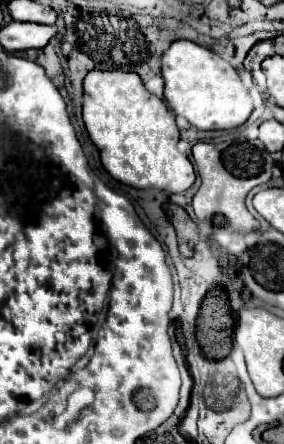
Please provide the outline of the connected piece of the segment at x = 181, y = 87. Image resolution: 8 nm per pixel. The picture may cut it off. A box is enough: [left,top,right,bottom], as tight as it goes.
[163,41,253,129]

